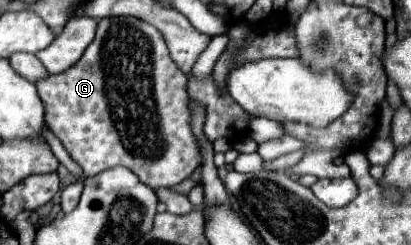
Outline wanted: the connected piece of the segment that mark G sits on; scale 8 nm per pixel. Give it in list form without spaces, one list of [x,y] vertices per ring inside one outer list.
[[[106,17],[98,21],[96,37],[84,51],[82,59],[58,75],[40,79],[36,89],[44,103],[44,121],[86,177],[122,165],[142,183],[156,189],[184,181],[202,163],[198,139],[192,133],[192,111],[186,83],[186,75],[170,59],[168,47],[158,29],[136,17]]]

